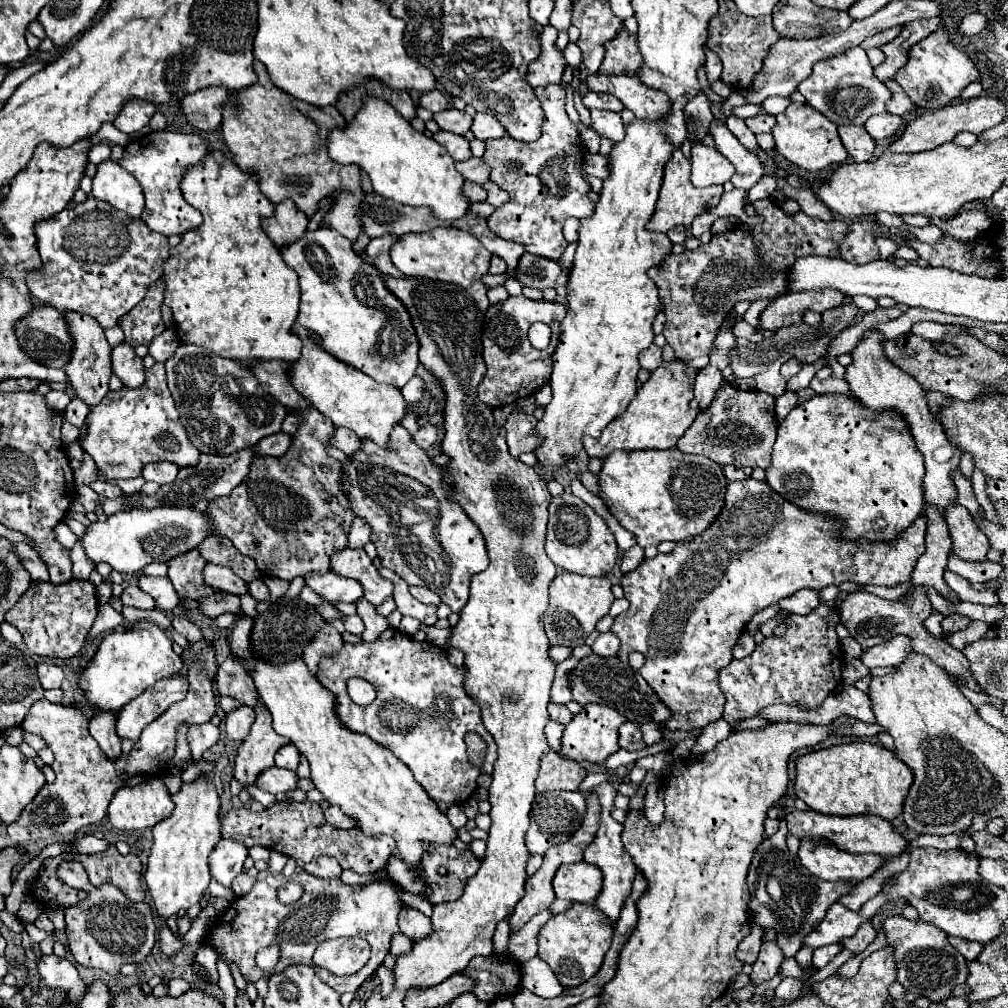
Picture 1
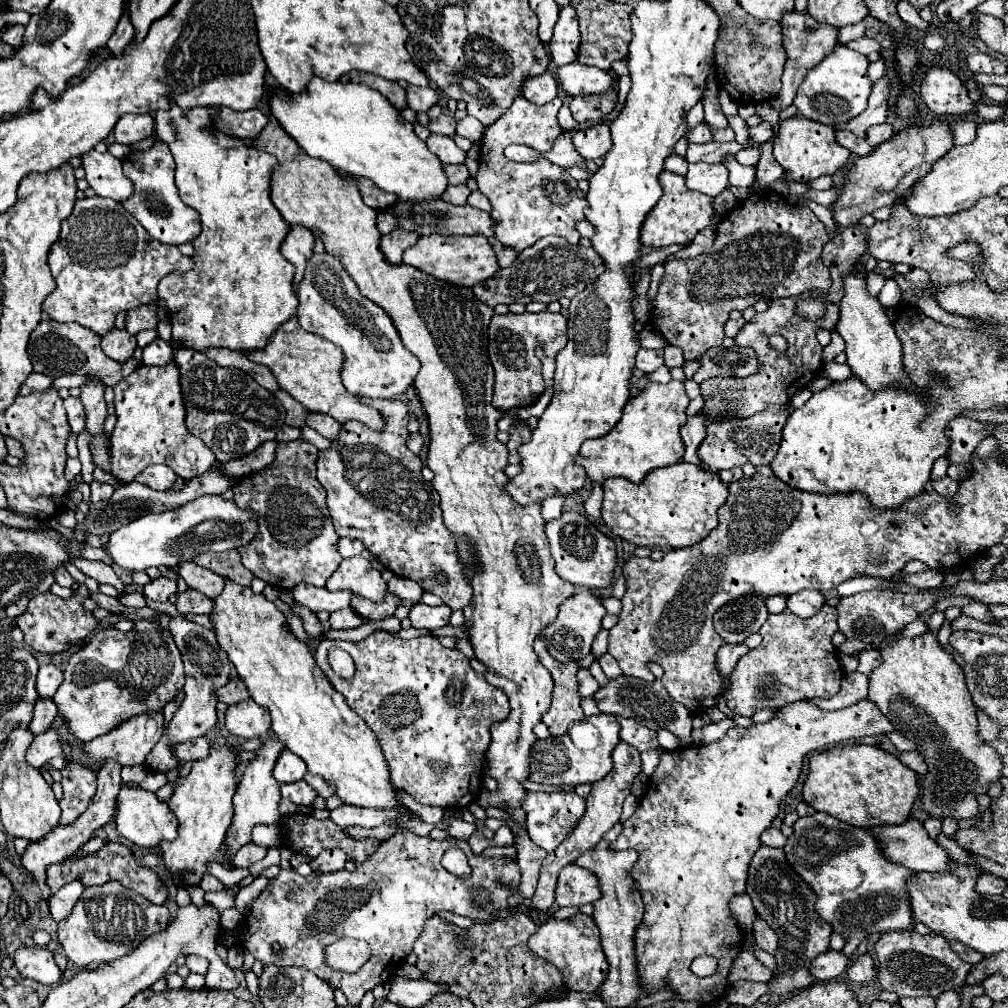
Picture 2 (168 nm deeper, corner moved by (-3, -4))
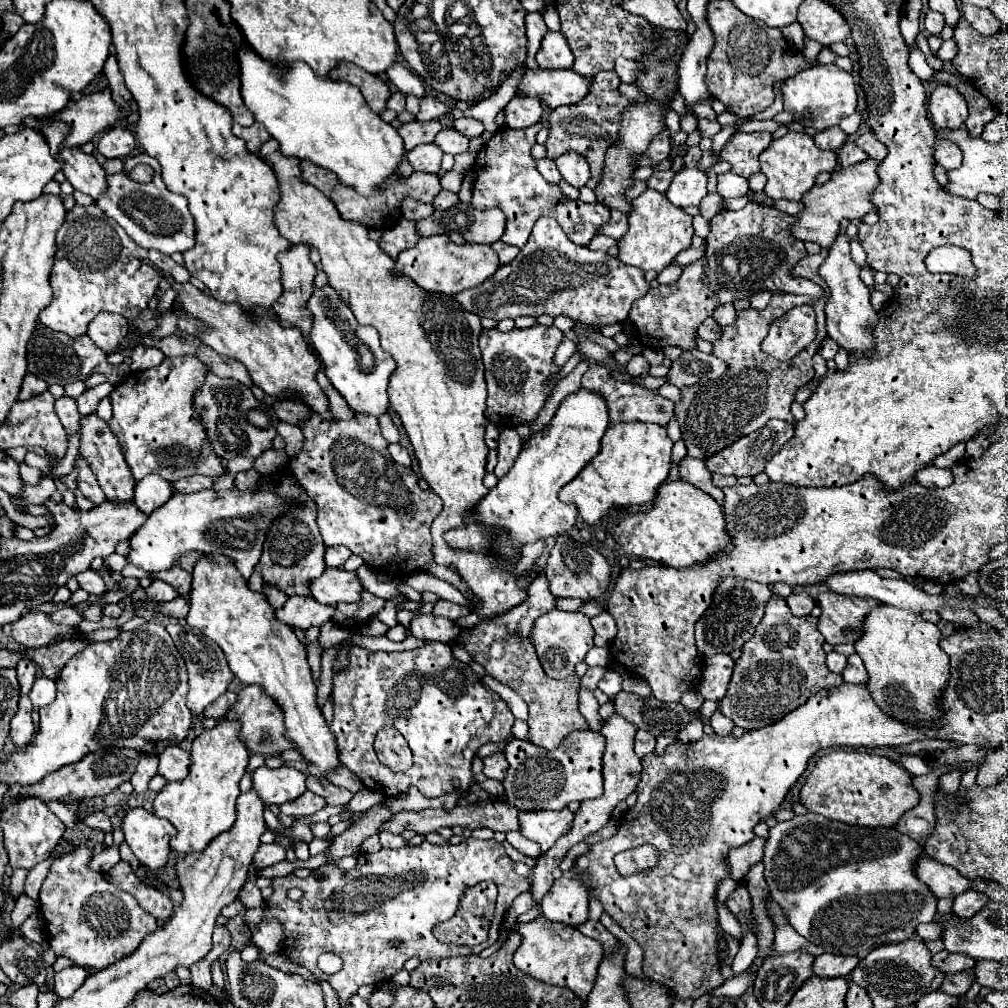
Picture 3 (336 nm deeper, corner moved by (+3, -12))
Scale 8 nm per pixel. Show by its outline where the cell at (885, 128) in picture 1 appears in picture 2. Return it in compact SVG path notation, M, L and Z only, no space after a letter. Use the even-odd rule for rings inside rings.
M884 122L884 124L870 126L870 128L868 128L868 134L866 134L866 140L868 140L868 144L870 144L870 146L878 146L878 144L886 142L888 138L892 138L892 134L894 134L892 126Z

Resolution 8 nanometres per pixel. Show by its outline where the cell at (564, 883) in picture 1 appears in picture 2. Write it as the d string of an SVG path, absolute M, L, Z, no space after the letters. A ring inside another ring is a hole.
M576 864L562 868L556 884L556 906L582 906L600 898L596 876Z

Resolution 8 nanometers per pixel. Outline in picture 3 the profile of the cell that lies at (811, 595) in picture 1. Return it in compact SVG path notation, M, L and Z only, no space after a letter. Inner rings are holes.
M806 592L790 594L786 598L786 602L788 602L788 606L790 606L790 610L792 610L794 616L808 616L812 612L812 608L816 606L814 598L810 594L806 594Z

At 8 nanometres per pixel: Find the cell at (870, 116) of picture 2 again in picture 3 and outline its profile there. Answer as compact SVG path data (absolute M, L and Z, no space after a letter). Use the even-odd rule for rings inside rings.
M846 142L844 148L840 150L838 154L838 162L840 162L840 168L848 168L848 166L854 166L854 164L860 164L864 162L868 156L854 144L854 142Z

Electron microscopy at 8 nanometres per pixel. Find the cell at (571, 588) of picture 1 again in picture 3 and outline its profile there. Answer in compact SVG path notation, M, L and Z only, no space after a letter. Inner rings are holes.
M550 610L534 622L530 632L530 642L534 644L540 666L550 678L566 678L574 672L574 666L584 660L588 650L594 646L594 628L590 626L590 618L580 612L560 612Z

